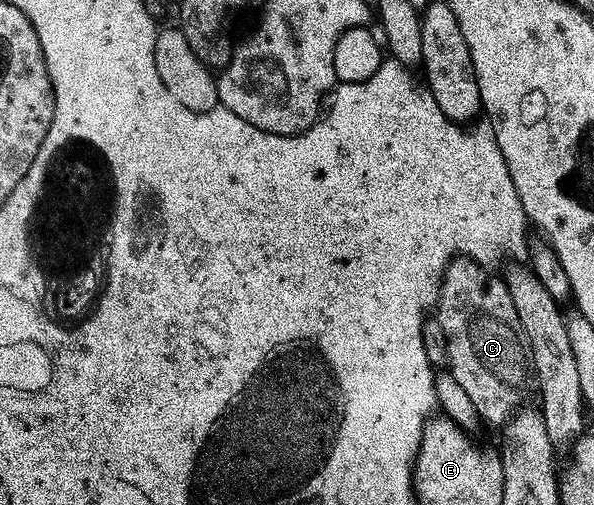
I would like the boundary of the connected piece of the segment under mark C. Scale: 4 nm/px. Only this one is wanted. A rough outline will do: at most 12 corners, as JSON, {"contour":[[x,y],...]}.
{"contour":[[456,257],[437,318],[484,424],[519,410],[529,352],[502,278]]}

